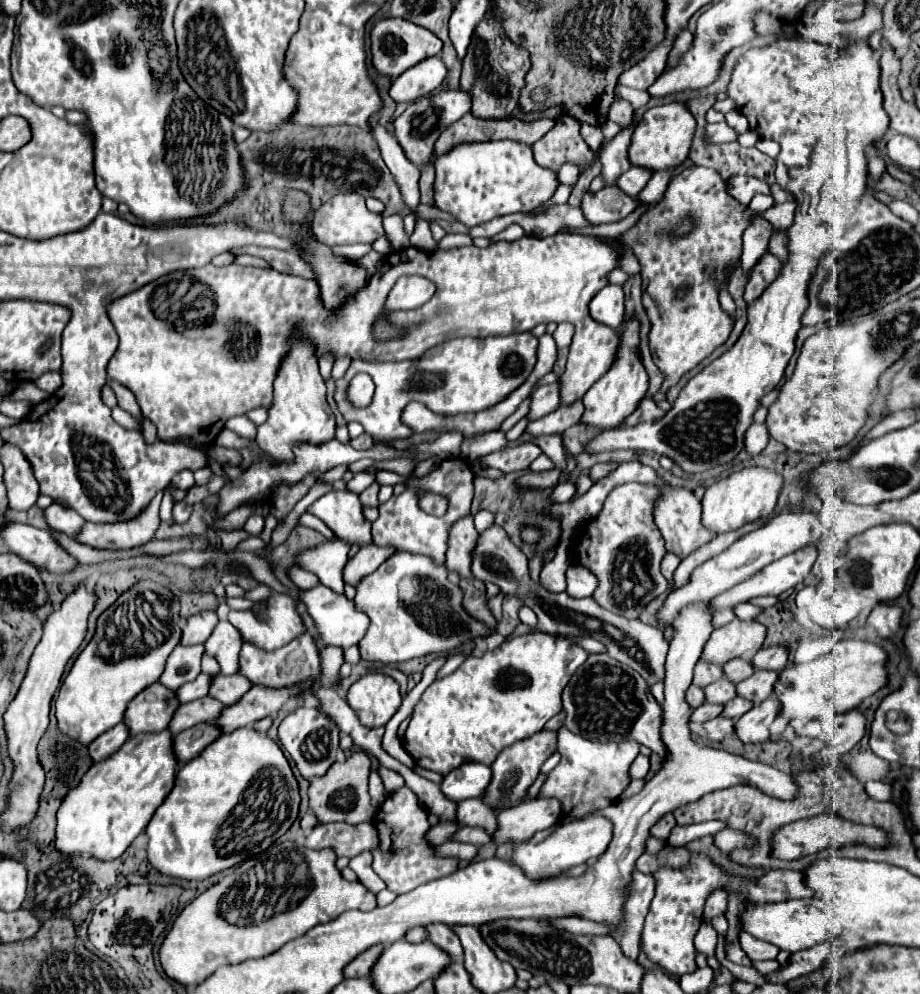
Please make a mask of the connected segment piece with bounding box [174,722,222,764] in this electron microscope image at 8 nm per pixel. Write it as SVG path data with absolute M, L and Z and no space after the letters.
M210 722L196 724L196 726L188 728L186 732L180 732L178 736L174 736L176 758L180 760L180 764L190 762L192 758L200 756L202 750L208 744L212 744L220 734L222 734L222 730L216 724L210 724Z

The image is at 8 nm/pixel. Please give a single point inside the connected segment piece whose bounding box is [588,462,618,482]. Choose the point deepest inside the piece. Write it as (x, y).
(598, 471)

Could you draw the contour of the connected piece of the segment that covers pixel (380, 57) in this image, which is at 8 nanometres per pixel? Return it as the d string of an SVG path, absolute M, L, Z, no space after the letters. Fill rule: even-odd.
M404 18L380 20L374 26L370 40L372 40L372 64L374 64L374 68L380 74L386 74L392 78L398 78L408 68L420 64L422 60L426 60L430 56L440 54L440 50L442 50L442 40L436 34L432 34L430 30L418 26L410 20L404 20Z

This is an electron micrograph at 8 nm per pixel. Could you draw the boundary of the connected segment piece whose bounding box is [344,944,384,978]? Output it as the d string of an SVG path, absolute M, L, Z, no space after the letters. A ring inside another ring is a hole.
M376 944L372 948L368 948L366 952L362 952L356 960L352 960L346 968L344 968L344 976L346 978L364 978L370 974L372 966L376 964L376 960L380 958L384 950L384 944Z

